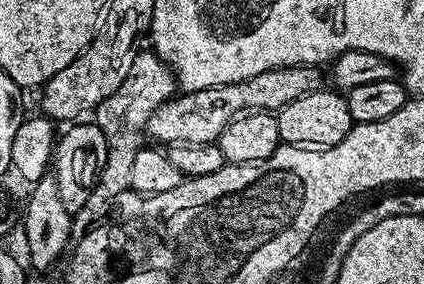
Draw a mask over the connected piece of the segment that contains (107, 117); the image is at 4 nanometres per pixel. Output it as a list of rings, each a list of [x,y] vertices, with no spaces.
[[[153,51],[141,53],[135,52],[132,56],[132,67],[128,67],[128,75],[124,75],[124,83],[120,83],[120,87],[116,87],[116,91],[112,91],[112,95],[108,95],[108,99],[104,99],[96,110],[96,123],[100,127],[100,131],[104,131],[104,139],[108,143],[108,156],[102,168],[102,173],[98,177],[97,183],[94,185],[92,195],[88,195],[88,203],[84,203],[84,207],[80,207],[78,213],[72,217],[72,233],[75,238],[85,237],[87,233],[95,228],[97,221],[102,221],[110,213],[110,204],[130,189],[130,176],[132,175],[132,161],[136,159],[139,149],[144,145],[144,134],[146,132],[146,124],[152,115],[152,111],[156,111],[156,107],[160,107],[165,101],[170,100],[176,93],[176,78],[170,66],[166,62],[158,58],[158,54]]]

